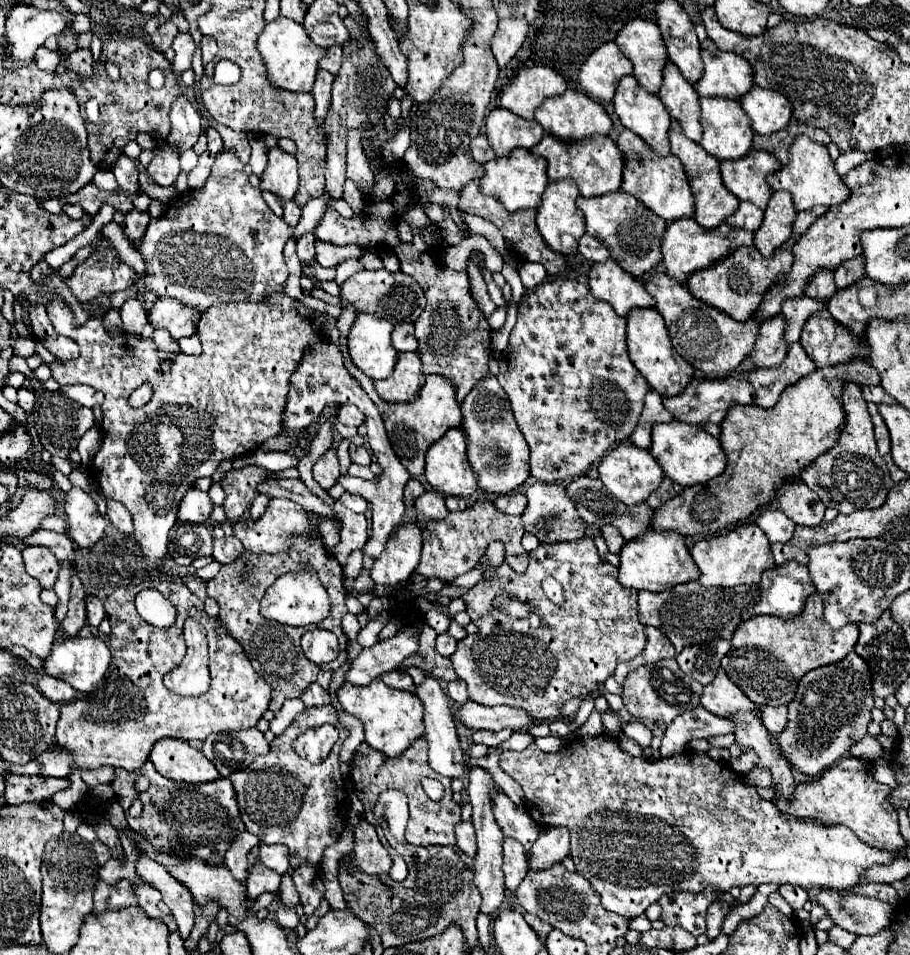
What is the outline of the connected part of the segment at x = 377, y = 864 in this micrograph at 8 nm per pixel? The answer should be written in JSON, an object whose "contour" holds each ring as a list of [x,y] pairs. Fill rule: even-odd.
{"contour":[[[361,821],[357,827],[349,827],[355,833],[355,863],[351,869],[361,869],[371,875],[387,875],[391,871],[391,857],[377,837],[375,825]]]}

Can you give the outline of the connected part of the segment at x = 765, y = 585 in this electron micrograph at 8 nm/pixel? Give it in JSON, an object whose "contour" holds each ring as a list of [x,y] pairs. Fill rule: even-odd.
{"contour":[[[791,561],[781,567],[763,571],[763,577],[757,585],[723,589],[703,587],[695,581],[689,581],[675,585],[673,589],[663,593],[639,591],[639,621],[643,625],[657,627],[663,635],[669,637],[675,651],[681,653],[683,647],[699,645],[711,641],[713,637],[731,639],[735,629],[755,615],[775,615],[781,619],[793,619],[803,611],[803,603],[813,591],[815,585],[811,583],[807,567]]]}

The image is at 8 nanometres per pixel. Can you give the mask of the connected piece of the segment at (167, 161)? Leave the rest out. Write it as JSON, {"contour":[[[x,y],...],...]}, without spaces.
{"contour":[[[157,141],[157,143],[159,143],[159,155],[153,157],[153,161],[147,165],[147,173],[157,185],[171,187],[181,173],[179,153],[173,147],[165,145],[165,141]]]}

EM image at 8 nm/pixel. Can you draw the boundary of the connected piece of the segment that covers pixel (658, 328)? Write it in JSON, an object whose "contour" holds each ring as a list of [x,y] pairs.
{"contour":[[[653,307],[635,309],[627,315],[627,351],[639,373],[663,397],[679,395],[679,391],[683,391],[683,387],[693,379],[695,369],[687,361],[683,361],[681,355],[677,355],[675,347],[671,345],[665,321]]]}

